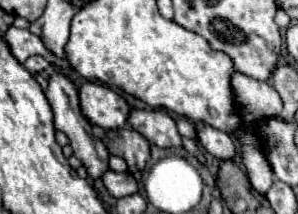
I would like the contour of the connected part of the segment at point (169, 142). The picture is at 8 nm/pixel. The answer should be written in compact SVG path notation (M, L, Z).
M132 110L130 124L158 148L182 148L176 122L164 110Z

